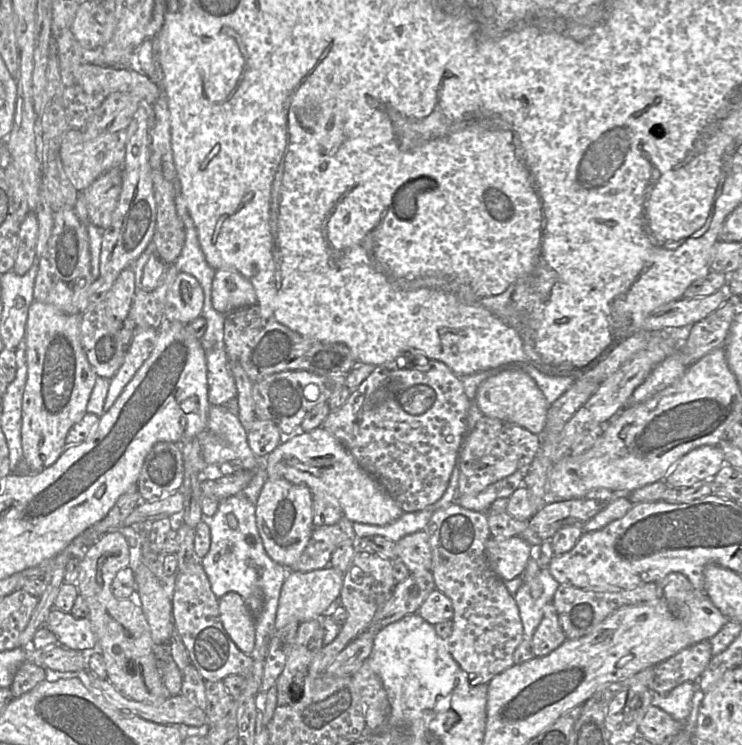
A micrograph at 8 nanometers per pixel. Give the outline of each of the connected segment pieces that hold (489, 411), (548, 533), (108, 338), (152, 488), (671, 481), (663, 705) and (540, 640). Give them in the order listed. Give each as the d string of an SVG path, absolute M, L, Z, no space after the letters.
M519 367L496 370L479 385L476 400L479 409L487 417L519 425L540 436L545 429L550 404L534 379Z
M593 498L565 501L549 500L528 520L521 536L532 547L549 541L553 535L566 526L583 525L598 514L606 503Z
M128 267L119 274L105 298L94 309L80 314L81 344L90 365L99 377L112 379L123 364L134 337L134 323L128 318L128 313L137 290L132 267Z
M184 442L156 443L145 458L136 486L144 501L164 498L183 486Z
M704 445L684 455L672 467L665 481L672 488L689 487L712 479L725 463L720 446Z
M685 682L666 694L652 692L652 705L670 714L678 721L685 721L691 712L692 698L698 689L693 682Z
M546 604L543 618L536 628L532 640L532 651L536 657L542 657L558 648L567 638L560 625L557 611L552 604Z

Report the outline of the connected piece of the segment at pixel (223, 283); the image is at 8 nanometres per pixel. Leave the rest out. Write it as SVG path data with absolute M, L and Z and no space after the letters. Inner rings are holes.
M217 270L211 291L212 305L217 312L222 314L257 305L257 296L253 285L236 270Z

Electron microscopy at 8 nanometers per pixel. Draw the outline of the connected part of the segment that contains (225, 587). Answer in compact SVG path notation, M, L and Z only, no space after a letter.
M242 493L220 500L217 512L211 517L203 516L201 522L210 527L211 545L208 553L201 558L201 563L215 596L221 598L228 592L236 592L243 599L248 599L254 588L260 588L263 592L264 606L261 613L255 618L255 647L251 656L254 661L264 662L268 652L268 645L274 633L281 588L289 570L283 565L274 562L266 553L256 524L255 504L250 502Z

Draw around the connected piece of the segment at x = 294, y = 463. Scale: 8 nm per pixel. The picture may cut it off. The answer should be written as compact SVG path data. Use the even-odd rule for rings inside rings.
M322 426L285 436L267 456L257 459L257 468L265 469L268 479L285 479L306 485L315 497L337 507L350 521L385 526L396 521L404 511L384 486L359 465L344 445Z

